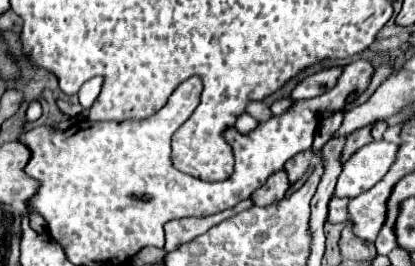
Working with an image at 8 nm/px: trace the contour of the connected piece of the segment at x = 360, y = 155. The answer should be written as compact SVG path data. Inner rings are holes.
M372 141L360 147L346 163L336 183L336 197L356 197L376 185L394 163L398 145L388 141Z

